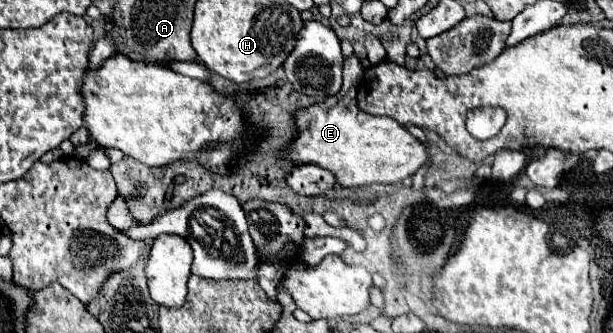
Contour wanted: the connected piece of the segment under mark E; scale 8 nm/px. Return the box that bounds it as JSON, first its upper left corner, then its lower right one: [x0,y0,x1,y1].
[287,53,429,187]

